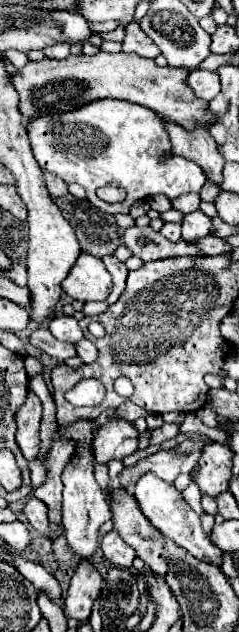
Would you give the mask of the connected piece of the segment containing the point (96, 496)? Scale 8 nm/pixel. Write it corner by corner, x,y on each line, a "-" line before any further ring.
82,420
82,424
72,424
68,428
62,428
64,436
72,438
76,442
76,446
82,446
80,454
78,454
78,464
72,466
66,464
64,468
64,498
62,498
62,524
64,524
64,536
68,540
68,546
82,558
82,560
90,560
96,550
98,550
98,530
104,522
110,520
110,508
108,502
98,486
98,482
94,480
94,460
92,460
92,432
90,432
90,422

